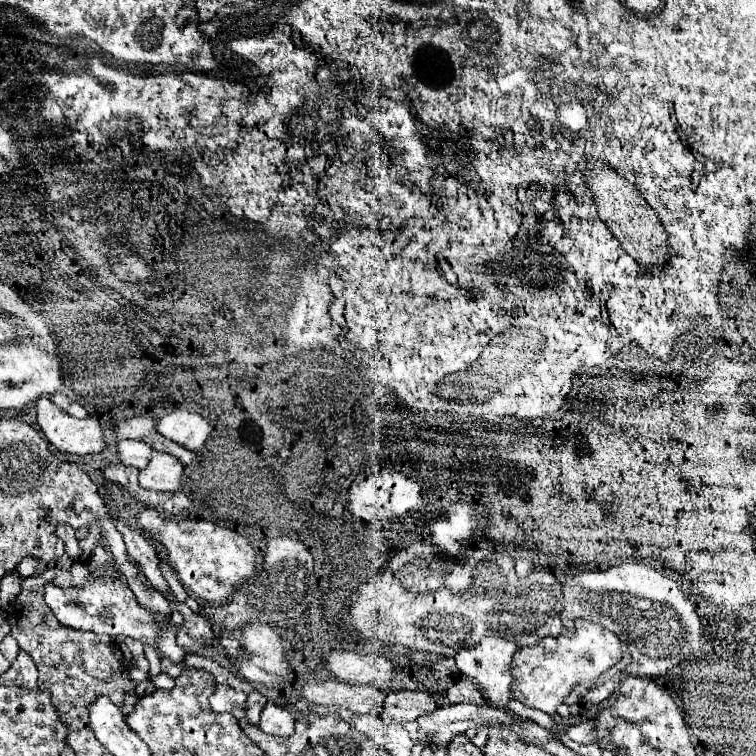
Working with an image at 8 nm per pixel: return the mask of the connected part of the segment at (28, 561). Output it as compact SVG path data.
M25 558L25 560L21 560L21 564L19 564L17 570L19 570L21 578L33 576L33 574L39 572L39 560L35 560L35 558Z

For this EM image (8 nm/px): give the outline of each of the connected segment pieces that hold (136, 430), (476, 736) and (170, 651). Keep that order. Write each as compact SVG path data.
M131 418L119 424L119 428L115 430L117 438L133 438L133 440L141 440L149 446L153 446L153 450L157 452L167 452L173 454L181 460L183 466L189 466L193 462L197 462L197 452L189 452L187 448L181 448L181 444L173 444L173 440L165 440L165 436L161 436L155 428L155 420L151 418Z
M475 726L475 728L467 730L465 734L469 736L469 740L478 748L485 746L485 740L487 740L487 728L485 726Z
M165 628L163 634L161 634L161 640L159 640L159 648L163 652L163 656L171 658L175 664L179 664L185 656L185 652L175 644L175 628Z

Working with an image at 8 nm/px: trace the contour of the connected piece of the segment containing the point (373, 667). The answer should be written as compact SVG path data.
M331 650L325 662L325 668L351 684L371 684L377 688L389 686L395 678L393 664L383 656L357 654L357 652L339 652Z

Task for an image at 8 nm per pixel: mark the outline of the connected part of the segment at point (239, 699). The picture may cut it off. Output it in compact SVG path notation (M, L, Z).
M217 684L213 696L209 698L209 704L211 704L213 712L231 712L235 718L243 718L245 700L247 700L247 696L243 692L237 692L225 684Z

